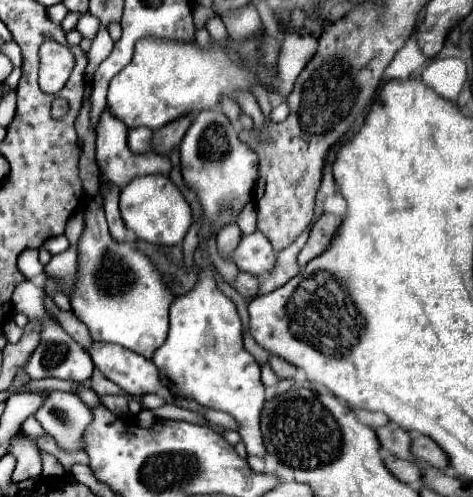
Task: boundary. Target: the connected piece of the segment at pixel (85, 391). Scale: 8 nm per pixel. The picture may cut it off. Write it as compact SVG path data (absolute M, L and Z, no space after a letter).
M86 385L78 387L76 395L80 395L80 397L82 397L82 401L84 401L88 407L96 407L96 405L100 405L100 399L98 399L98 395L96 395L96 393L94 393L90 387L86 387Z

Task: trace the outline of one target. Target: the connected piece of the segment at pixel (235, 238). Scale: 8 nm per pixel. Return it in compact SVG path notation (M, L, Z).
M230 223L230 225L222 227L222 231L218 231L216 239L218 239L218 253L226 259L238 247L238 243L242 239L242 231L236 223Z

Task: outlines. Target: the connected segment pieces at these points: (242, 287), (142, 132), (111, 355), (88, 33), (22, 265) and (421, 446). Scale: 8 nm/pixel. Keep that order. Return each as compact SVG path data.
M238 273L236 279L232 281L232 287L246 299L252 299L258 291L258 279L250 273Z
M138 127L128 131L128 145L134 153L148 153L152 149L152 129Z
M94 343L90 349L88 349L92 361L96 367L100 367L100 371L104 373L104 377L108 377L110 381L114 381L122 391L126 391L128 395L144 395L144 393L152 393L152 395L158 395L162 397L166 403L172 403L176 407L182 407L182 409L188 409L200 417L204 417L204 411L206 407L194 403L194 399L184 399L182 395L174 395L158 377L158 369L156 365L150 361L150 359L142 359L142 355L130 351L130 349L124 349L120 345L112 345L112 343Z
M86 13L79 18L76 30L82 33L82 37L86 37L86 39L94 39L98 33L98 25L100 25L100 21L94 15Z
M30 249L22 251L22 255L18 257L18 269L22 271L22 275L26 279L34 279L34 277L42 275L44 273L44 267L38 261L38 251L30 251Z
M418 435L412 443L412 453L430 463L432 467L438 467L438 469L448 469L450 467L450 461L448 461L448 455L426 435Z

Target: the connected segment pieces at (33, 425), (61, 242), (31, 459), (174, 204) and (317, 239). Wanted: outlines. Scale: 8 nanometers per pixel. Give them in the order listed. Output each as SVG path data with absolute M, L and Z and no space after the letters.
M34 417L26 419L26 423L22 423L22 431L24 431L26 435L30 435L30 437L42 437L42 435L44 435L42 425L40 425Z
M60 235L60 237L52 237L48 243L44 243L42 245L44 249L48 249L52 255L56 255L56 253L64 253L66 249L68 249L68 239L64 237L64 235Z
M18 435L8 447L8 453L16 457L16 469L12 479L14 481L24 481L24 479L36 479L42 475L42 459L40 459L40 449L32 439L26 439Z
M164 175L136 177L120 191L120 213L126 227L152 245L180 245L192 225L192 211L178 187Z
M324 213L310 229L310 237L308 243L304 245L304 249L298 255L298 263L300 267L306 267L306 263L318 255L322 255L322 251L326 251L326 247L330 245L330 241L334 239L338 227L342 225L342 219L338 215L332 213Z

